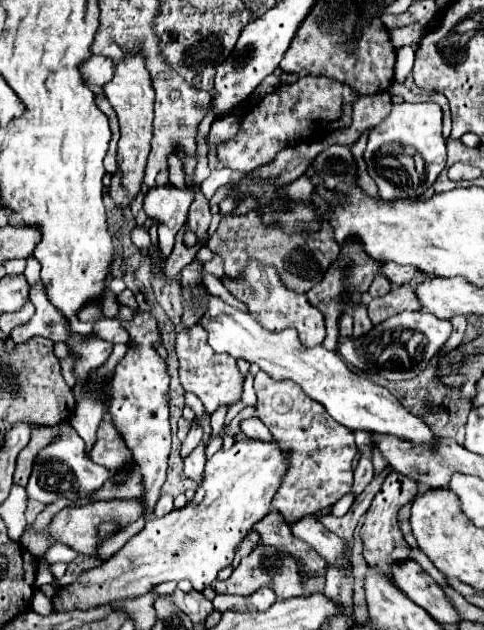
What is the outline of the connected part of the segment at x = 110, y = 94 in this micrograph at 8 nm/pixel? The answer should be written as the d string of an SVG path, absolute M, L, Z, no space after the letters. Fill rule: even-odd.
M126 55L126 59L118 63L114 79L108 85L104 85L104 93L108 101L114 105L114 111L120 121L118 171L112 175L109 195L120 209L126 209L132 205L132 201L140 193L148 155L150 155L150 141L152 141L154 89L150 85L150 75L144 67L144 59L140 55Z

